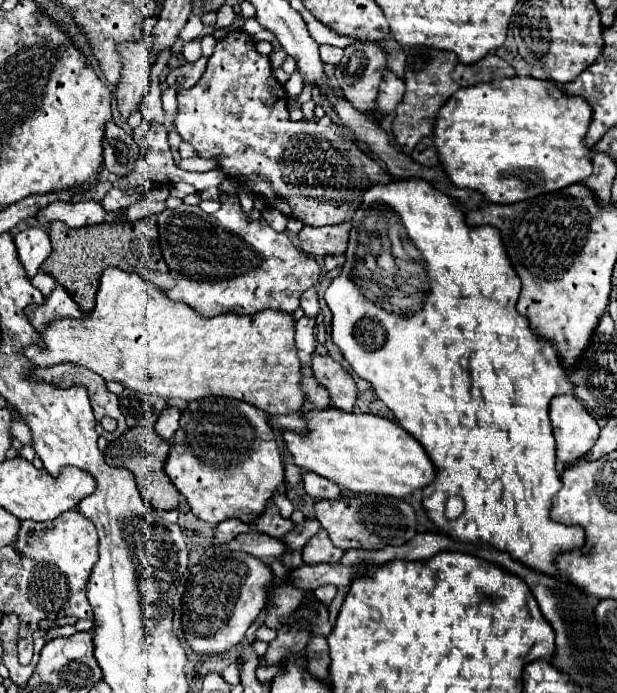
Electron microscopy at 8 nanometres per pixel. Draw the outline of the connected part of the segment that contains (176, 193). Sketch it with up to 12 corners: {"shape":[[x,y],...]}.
{"shape":[[191,184],[170,186],[170,196],[183,199],[196,192]]}

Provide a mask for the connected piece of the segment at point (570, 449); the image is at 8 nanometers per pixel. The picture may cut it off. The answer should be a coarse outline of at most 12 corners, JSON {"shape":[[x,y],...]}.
{"shape":[[574,394],[552,398],[558,460],[580,460],[600,428]]}

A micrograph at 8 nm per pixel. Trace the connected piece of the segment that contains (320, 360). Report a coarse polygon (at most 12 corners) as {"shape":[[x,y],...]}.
{"shape":[[330,356],[312,358],[312,374],[330,404],[352,412],[354,378]]}

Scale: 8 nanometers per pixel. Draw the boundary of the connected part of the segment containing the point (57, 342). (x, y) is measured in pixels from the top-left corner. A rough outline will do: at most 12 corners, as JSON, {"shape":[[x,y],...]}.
{"shape":[[138,274],[24,354],[136,392],[304,406],[294,318],[204,318]]}

